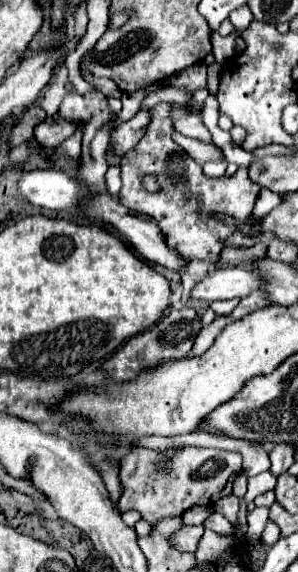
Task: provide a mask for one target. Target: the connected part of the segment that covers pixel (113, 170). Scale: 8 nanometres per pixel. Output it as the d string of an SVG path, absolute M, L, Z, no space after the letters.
M110 166L108 172L106 172L106 186L108 186L108 192L118 198L118 192L120 192L120 168L118 166Z

